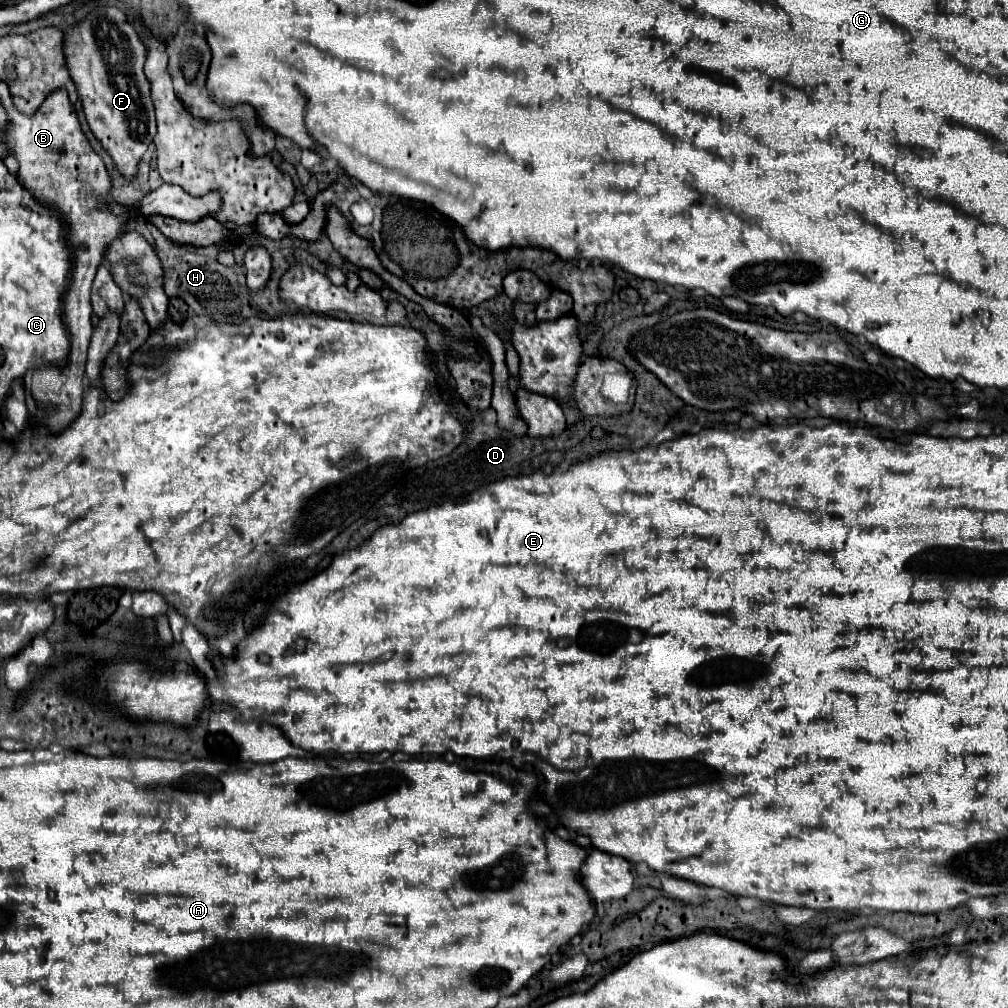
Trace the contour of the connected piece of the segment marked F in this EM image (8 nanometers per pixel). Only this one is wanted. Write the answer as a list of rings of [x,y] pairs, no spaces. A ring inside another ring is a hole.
[[[106,5],[66,31],[64,53],[94,137],[110,153],[116,169],[126,179],[134,179],[138,163],[156,135],[150,83],[144,75],[144,43],[136,37],[128,15],[118,7]]]

